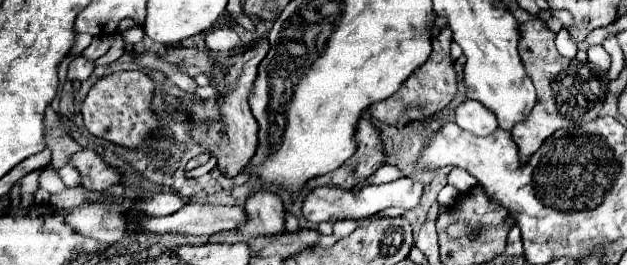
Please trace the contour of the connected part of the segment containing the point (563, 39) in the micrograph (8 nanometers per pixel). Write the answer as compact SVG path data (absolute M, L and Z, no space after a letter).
M561 29L561 31L557 33L555 45L557 45L557 51L559 51L563 57L567 57L567 59L573 59L573 57L577 55L577 45L575 45L575 41L569 37L569 33L567 33L565 29Z

